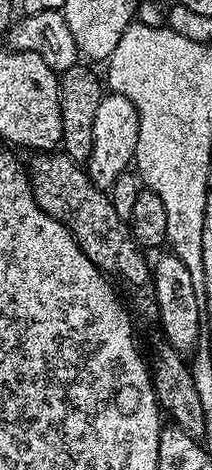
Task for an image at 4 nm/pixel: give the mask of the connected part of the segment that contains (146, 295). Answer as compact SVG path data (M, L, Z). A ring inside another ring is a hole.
M41 151L34 157L37 158L34 159L33 166L31 164L28 166L27 172L33 183L33 197L39 203L39 207L44 213L51 215L51 219L58 221L79 242L83 255L87 255L87 259L91 259L91 263L95 263L97 269L110 278L118 277L119 280L126 281L131 288L137 289L138 295L141 296L137 301L138 318L139 316L156 318L157 303L150 296L153 288L153 270L150 262L145 262L146 254L137 244L137 239L133 236L132 228L127 224L126 218L115 215L115 207L109 202L108 192L94 183L86 170L78 162L65 156L64 152Z

